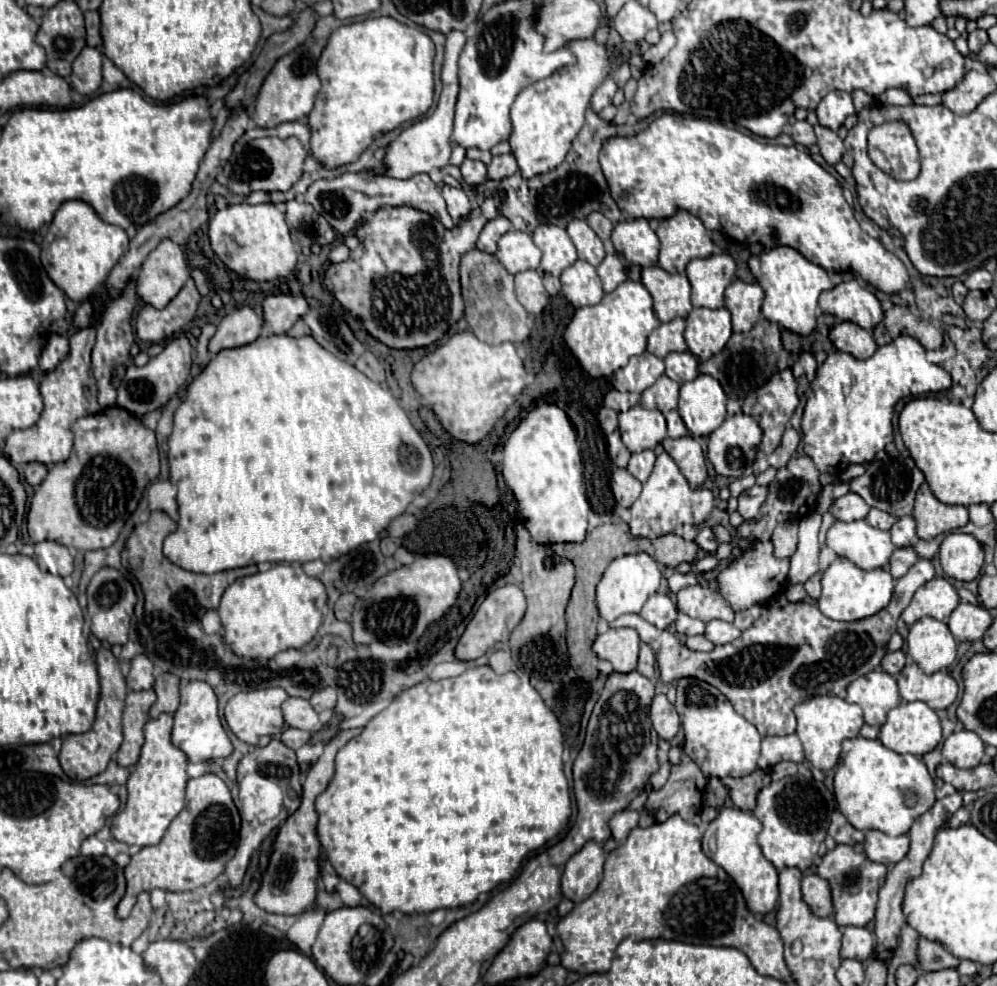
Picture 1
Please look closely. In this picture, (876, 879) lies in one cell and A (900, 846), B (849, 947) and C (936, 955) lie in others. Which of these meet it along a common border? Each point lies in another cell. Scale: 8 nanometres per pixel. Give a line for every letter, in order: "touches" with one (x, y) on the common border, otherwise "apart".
A: touches (874, 861)
B: touches (854, 925)
C: apart

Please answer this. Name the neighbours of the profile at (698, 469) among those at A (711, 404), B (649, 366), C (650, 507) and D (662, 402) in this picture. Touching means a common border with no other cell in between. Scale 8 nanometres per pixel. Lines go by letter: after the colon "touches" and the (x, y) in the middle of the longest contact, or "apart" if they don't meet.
A: touches (695, 436)
B: apart
C: touches (682, 472)
D: apart

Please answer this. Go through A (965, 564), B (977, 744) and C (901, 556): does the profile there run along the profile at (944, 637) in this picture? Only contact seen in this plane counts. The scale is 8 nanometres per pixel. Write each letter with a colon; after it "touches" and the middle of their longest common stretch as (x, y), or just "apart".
A: apart
B: apart
C: apart

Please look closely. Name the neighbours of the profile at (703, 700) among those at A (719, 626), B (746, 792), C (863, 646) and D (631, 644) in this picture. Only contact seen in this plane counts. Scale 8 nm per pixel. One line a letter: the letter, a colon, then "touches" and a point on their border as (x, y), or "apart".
A: apart
B: touches (740, 776)
C: touches (726, 699)
D: apart

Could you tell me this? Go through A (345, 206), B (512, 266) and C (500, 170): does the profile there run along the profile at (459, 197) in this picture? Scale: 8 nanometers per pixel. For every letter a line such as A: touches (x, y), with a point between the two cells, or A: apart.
A: touches (447, 209)
B: apart
C: apart

